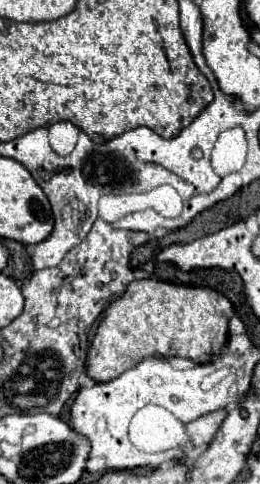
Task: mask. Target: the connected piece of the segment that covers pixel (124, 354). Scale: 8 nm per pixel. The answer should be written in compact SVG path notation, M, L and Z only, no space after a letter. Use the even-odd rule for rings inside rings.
M156 278L135 280L103 314L91 340L87 356L87 376L95 382L119 378L143 358L161 358L175 370L191 370L196 362L209 362L227 344L227 322L233 314L231 302L201 286L171 284ZM189 358L189 359L184 359Z

